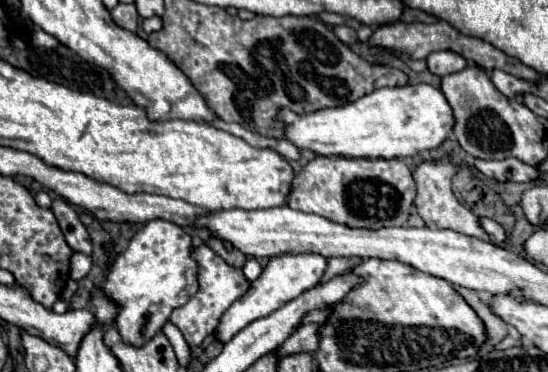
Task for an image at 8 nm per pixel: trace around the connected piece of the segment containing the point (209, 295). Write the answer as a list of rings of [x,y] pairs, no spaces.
[[[199,245],[193,251],[193,257],[199,263],[199,291],[181,307],[177,307],[171,313],[171,323],[183,333],[189,349],[197,349],[205,337],[209,337],[215,329],[215,325],[219,323],[221,317],[221,309],[227,309],[235,299],[239,299],[247,289],[249,289],[249,281],[243,275],[243,269],[229,265],[225,259],[221,259],[209,245]]]

